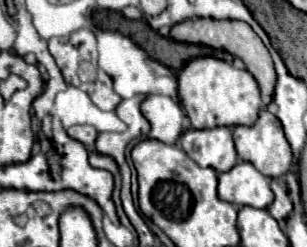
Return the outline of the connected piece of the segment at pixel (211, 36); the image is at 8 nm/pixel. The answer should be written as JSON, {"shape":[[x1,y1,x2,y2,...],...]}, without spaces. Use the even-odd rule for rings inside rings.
{"shape":[[194,18,194,20,186,20,186,22,174,24,172,30,170,30,170,38,176,40,176,42,202,44,202,46,210,46,210,48,216,48,216,50,226,50,232,56,242,58,242,62,246,64,246,70,256,78,264,100,272,98,272,94,274,94,274,82,276,82,276,72,274,72,274,64,272,64,270,52,266,50,266,46,262,44,262,40,254,34,254,30,246,22,238,22,238,20,214,20,214,18]]}

